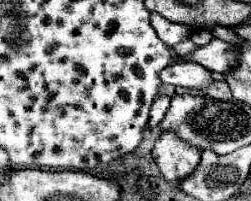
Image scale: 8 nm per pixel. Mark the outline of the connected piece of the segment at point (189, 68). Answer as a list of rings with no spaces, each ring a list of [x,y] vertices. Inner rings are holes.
[[[175,62],[165,68],[165,72],[161,72],[161,80],[165,84],[183,86],[191,90],[203,90],[213,84],[211,72],[197,62]]]

